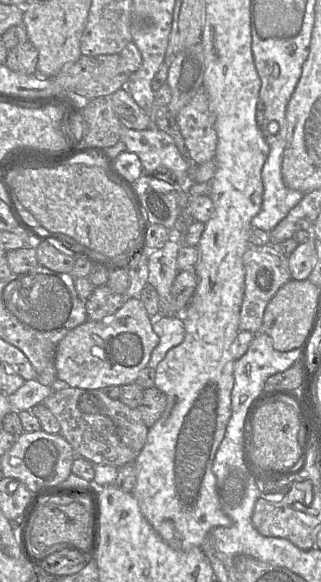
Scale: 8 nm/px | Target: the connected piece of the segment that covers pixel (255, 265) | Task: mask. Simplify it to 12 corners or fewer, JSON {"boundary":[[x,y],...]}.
{"boundary":[[272,244],[243,256],[239,330],[258,333],[265,309],[292,279]]}

